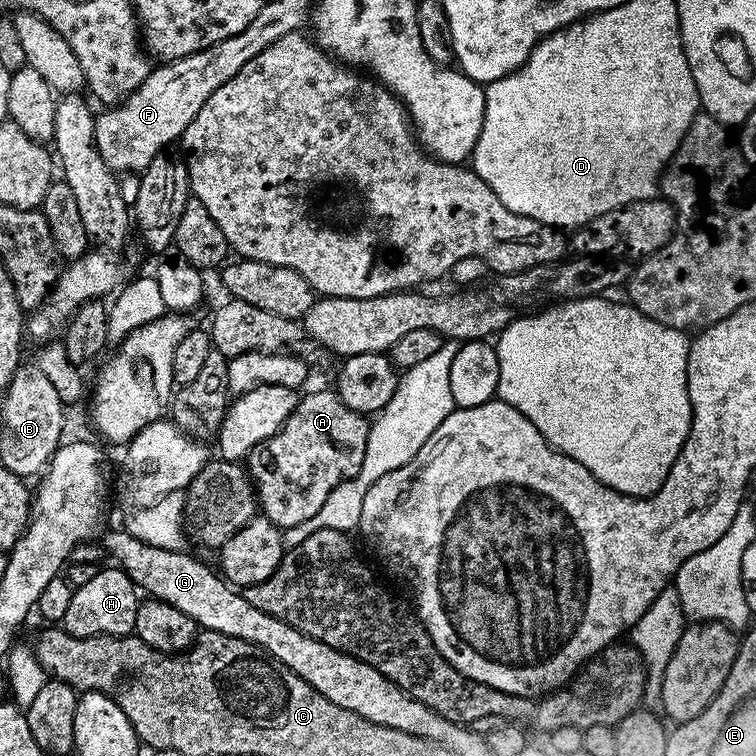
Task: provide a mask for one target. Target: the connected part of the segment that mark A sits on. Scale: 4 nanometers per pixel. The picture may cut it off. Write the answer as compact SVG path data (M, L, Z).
M335 391L301 395L298 406L290 414L290 418L286 418L283 426L270 438L254 446L246 457L246 469L252 477L258 497L258 508L263 516L281 530L298 526L306 522L306 518L314 518L314 514L322 510L322 502L330 498L330 490L358 474L366 452L368 425L369 421L361 413L350 410L350 406L341 402Z

